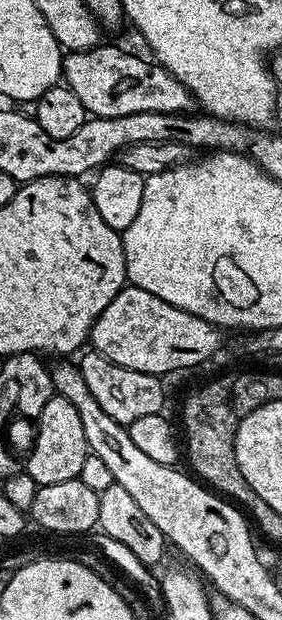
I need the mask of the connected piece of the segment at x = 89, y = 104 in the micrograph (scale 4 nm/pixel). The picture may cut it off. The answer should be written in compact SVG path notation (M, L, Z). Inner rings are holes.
M100 44L88 50L64 53L62 81L93 118L133 116L133 112L182 114L193 106L191 91L177 80L177 76L154 61L146 62L141 55L130 54L119 46Z

